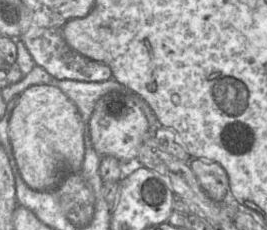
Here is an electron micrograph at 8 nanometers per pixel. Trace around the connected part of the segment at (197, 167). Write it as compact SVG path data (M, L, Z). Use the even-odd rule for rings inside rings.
M192 158L189 164L201 187L211 200L221 203L230 195L228 174L219 163Z

